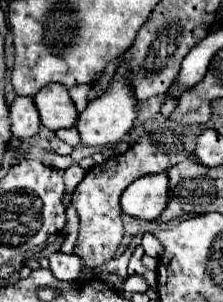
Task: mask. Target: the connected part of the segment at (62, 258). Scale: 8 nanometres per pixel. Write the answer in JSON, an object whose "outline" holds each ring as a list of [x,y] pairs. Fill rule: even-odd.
{"outline":[[[53,253],[49,257],[51,271],[59,281],[77,281],[85,269],[83,259],[77,253]]]}

